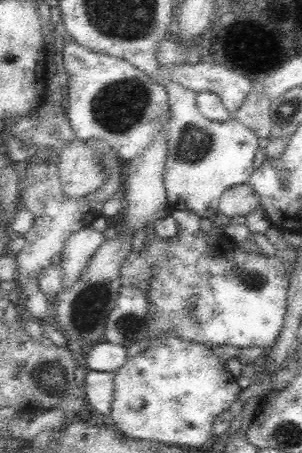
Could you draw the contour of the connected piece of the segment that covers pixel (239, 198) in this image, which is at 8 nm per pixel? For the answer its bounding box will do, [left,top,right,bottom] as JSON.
[219,183,260,218]

